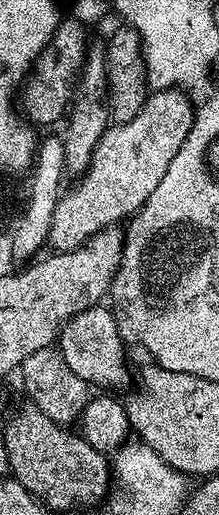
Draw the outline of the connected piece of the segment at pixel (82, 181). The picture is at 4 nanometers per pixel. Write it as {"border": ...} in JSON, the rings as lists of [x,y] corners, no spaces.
{"border":[[[184,89],[153,90],[139,108],[139,116],[110,125],[95,144],[91,164],[74,181],[73,190],[66,189],[58,198],[48,245],[57,252],[74,250],[99,231],[136,214],[159,188],[159,180],[167,176],[175,152],[191,132],[194,113],[194,103]]]}

